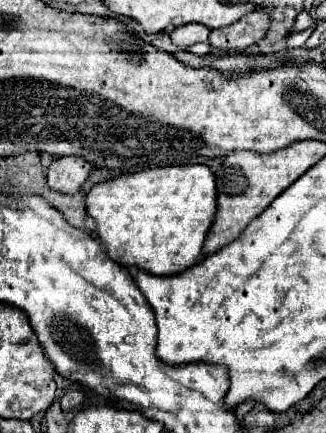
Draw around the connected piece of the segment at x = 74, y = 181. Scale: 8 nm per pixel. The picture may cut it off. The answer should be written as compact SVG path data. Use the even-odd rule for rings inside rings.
M59 157L49 165L47 185L63 195L75 195L87 181L91 165L81 157Z

